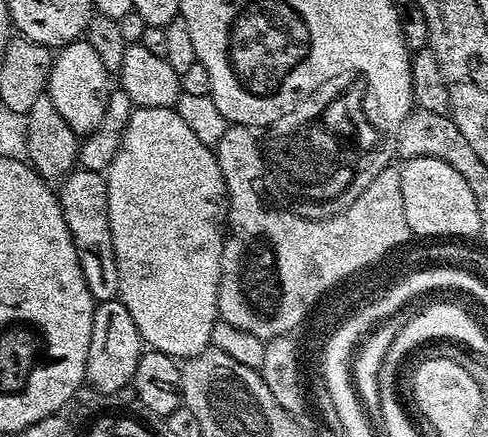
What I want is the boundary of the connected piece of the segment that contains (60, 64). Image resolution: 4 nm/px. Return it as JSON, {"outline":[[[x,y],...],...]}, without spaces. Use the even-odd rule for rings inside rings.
{"outline":[[[84,39],[73,41],[69,45],[60,46],[53,58],[53,66],[49,72],[47,96],[59,110],[59,115],[67,121],[79,135],[88,135],[103,123],[103,111],[107,111],[107,99],[111,92],[111,74],[103,67],[103,59]]]}

